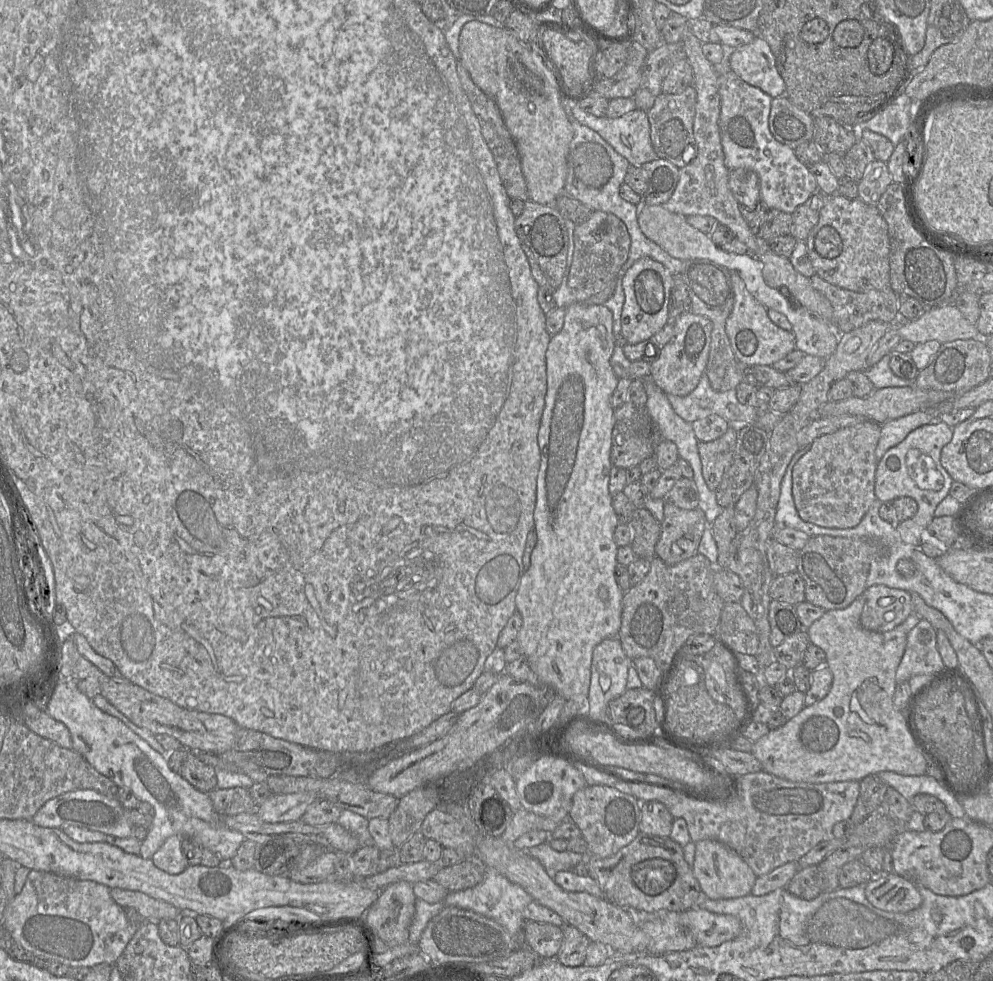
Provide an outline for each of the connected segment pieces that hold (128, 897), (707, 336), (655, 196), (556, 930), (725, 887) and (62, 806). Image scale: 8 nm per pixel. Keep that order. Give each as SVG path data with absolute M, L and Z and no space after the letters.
M112 888L110 889L110 895L122 908L134 908L144 921L179 920L184 913L172 904L154 899L140 891Z
M691 311L678 316L671 323L674 335L661 347L658 359L651 363L650 377L665 394L683 397L697 387L705 373L710 352L712 323L708 318Z
M665 159L644 163L641 166L647 178L647 190L642 196L643 205L664 205L672 196L679 180L679 168Z
M526 921L524 940L542 960L555 959L563 942L562 927L549 923Z
M715 840L698 841L695 847L693 874L708 898L730 899L751 894L757 876L733 849Z
M81 789L60 794L48 800L31 821L45 828L61 828L67 825L99 831L121 838L133 837L134 825L128 820L128 811L117 798L109 798L92 789Z

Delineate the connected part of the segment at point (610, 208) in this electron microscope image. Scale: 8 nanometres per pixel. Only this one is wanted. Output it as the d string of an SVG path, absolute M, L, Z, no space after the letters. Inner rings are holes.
M569 112L569 121L574 130L574 136L569 145L567 156L567 176L564 184L564 194L571 196L589 207L592 211L612 213L624 222L630 235L631 245L627 261L620 269L612 296L603 304L612 312L613 334L621 333L621 314L625 301L621 285L623 274L640 258L649 257L665 266L674 275L681 273L684 261L670 256L665 250L641 231L638 224L639 205L634 205L620 196L620 187L630 163L619 155L597 132L579 123Z

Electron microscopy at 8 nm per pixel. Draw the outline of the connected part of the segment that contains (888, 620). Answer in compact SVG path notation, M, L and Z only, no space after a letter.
M885 585L865 589L865 604L860 622L863 628L886 632L902 624L914 612L909 592Z

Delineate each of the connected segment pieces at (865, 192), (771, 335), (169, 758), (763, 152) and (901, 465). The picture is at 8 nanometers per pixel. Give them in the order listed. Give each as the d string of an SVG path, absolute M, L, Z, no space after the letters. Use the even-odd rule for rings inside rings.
M873 160L867 165L862 179L857 183L858 198L867 205L876 206L880 197L892 182L887 164Z
M735 271L730 272L730 280L734 293L734 304L726 320L726 334L731 348L739 362L748 365L772 366L787 356L795 347L795 335L774 324L762 305L746 288L744 281Z
M185 747L172 751L166 750L165 759L174 772L200 792L209 793L217 787L215 768L198 758L196 752Z
M731 71L719 74L718 89L719 131L727 169L754 171L759 178L760 199L767 208L792 214L819 188L815 176L797 159L794 149L781 144L770 133L768 118L772 98Z
M937 419L911 431L898 445L890 448L877 462L875 473L875 494L882 502L899 497L913 498L918 504L916 514L897 524L897 531L907 544L920 548L924 531L935 517L937 505L949 494L952 477L940 462L941 450L953 436L953 427Z

